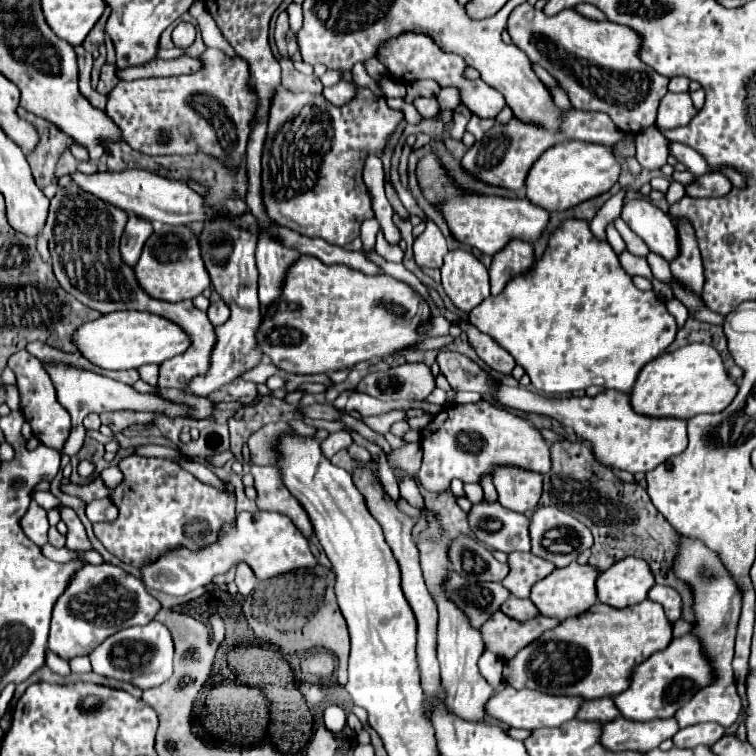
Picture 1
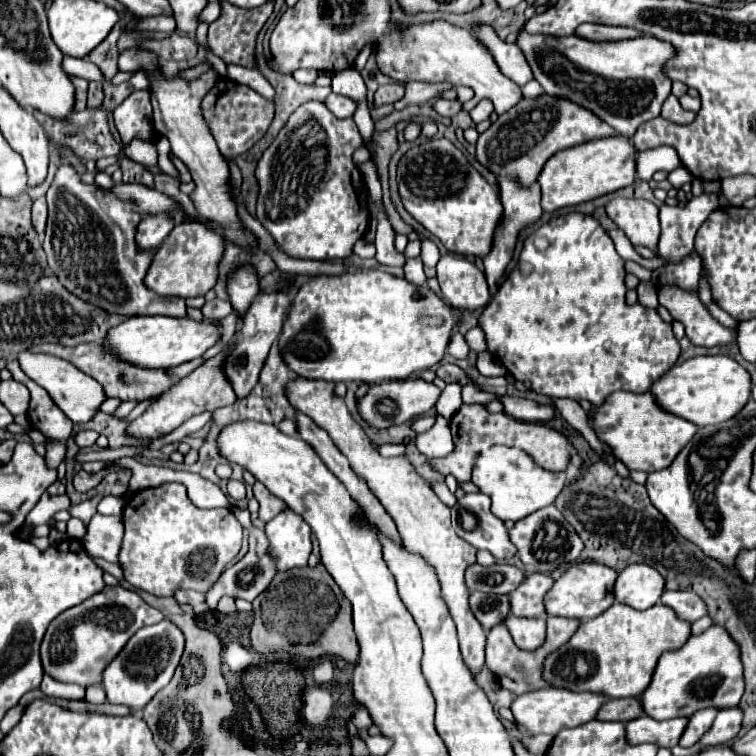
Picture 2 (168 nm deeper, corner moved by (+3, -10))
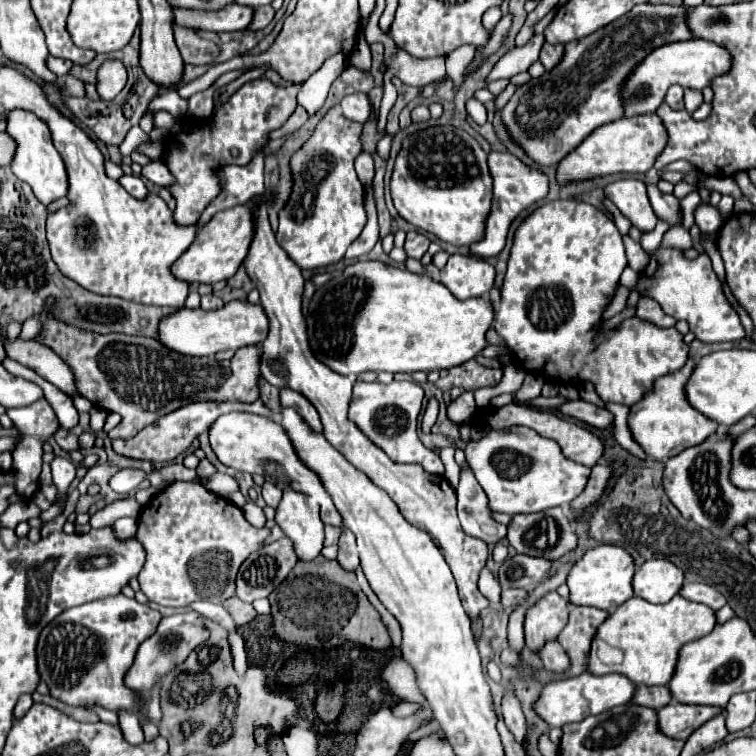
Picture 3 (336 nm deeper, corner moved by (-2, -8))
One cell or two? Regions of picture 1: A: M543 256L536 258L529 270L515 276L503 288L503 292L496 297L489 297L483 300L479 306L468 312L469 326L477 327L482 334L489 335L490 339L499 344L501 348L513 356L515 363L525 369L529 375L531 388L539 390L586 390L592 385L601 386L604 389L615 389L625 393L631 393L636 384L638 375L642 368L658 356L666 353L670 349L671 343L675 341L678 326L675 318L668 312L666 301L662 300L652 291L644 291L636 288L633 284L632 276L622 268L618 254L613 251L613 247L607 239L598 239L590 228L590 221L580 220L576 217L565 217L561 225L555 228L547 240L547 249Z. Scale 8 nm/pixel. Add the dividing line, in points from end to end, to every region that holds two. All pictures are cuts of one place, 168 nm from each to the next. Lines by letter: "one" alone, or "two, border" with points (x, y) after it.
A: one

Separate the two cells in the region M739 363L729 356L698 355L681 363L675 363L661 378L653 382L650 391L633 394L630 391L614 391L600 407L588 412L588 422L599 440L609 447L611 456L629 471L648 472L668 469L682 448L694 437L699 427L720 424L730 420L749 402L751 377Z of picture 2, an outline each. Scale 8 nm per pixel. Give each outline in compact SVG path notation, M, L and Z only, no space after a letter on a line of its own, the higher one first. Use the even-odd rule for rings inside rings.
M698 355L675 363L653 382L649 392L665 412L685 418L696 427L715 425L730 420L749 402L752 384L748 373L729 356Z
M614 391L600 407L593 407L587 417L595 434L609 447L616 461L621 462L629 471L640 470L648 472L648 475L673 465L678 453L699 430L689 420L665 412L649 391L643 394Z

